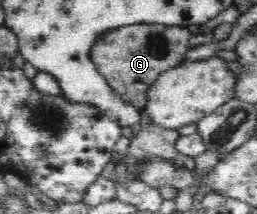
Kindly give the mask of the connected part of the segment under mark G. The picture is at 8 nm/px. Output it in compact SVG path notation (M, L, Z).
M133 24L110 29L99 37L91 50L91 57L97 70L106 78L110 86L120 97L142 110L147 98L149 86L168 68L178 66L185 60L184 53L190 49L187 45L190 29L186 26L166 26L165 24Z

